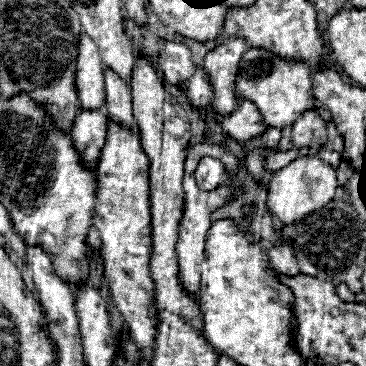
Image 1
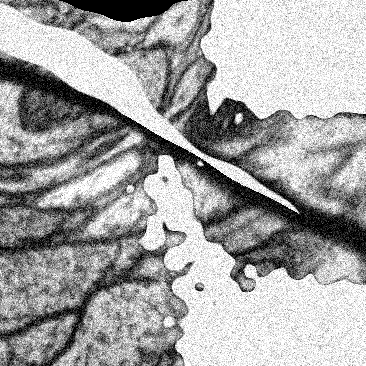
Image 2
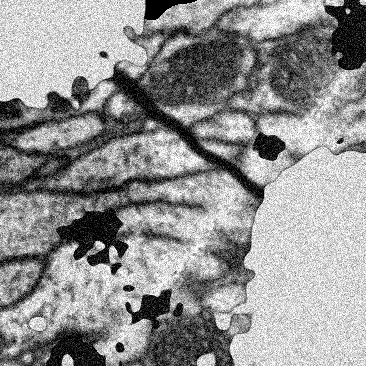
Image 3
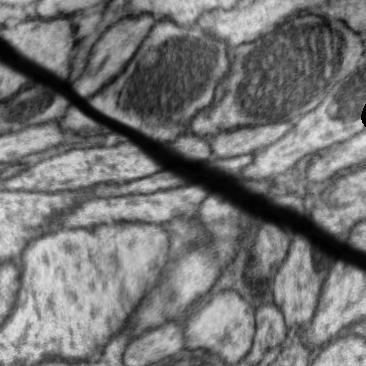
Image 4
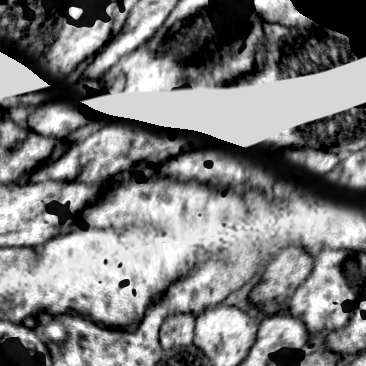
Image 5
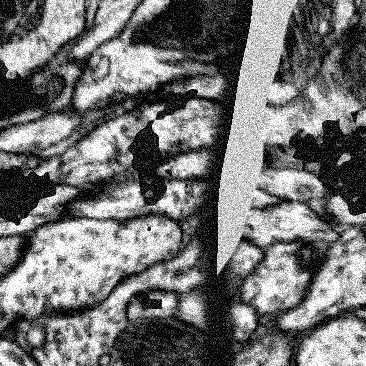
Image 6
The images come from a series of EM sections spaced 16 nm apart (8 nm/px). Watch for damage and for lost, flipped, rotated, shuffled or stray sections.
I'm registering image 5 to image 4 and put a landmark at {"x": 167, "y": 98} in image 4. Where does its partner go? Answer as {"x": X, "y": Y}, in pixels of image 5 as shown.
{"x": 204, "y": 52}

